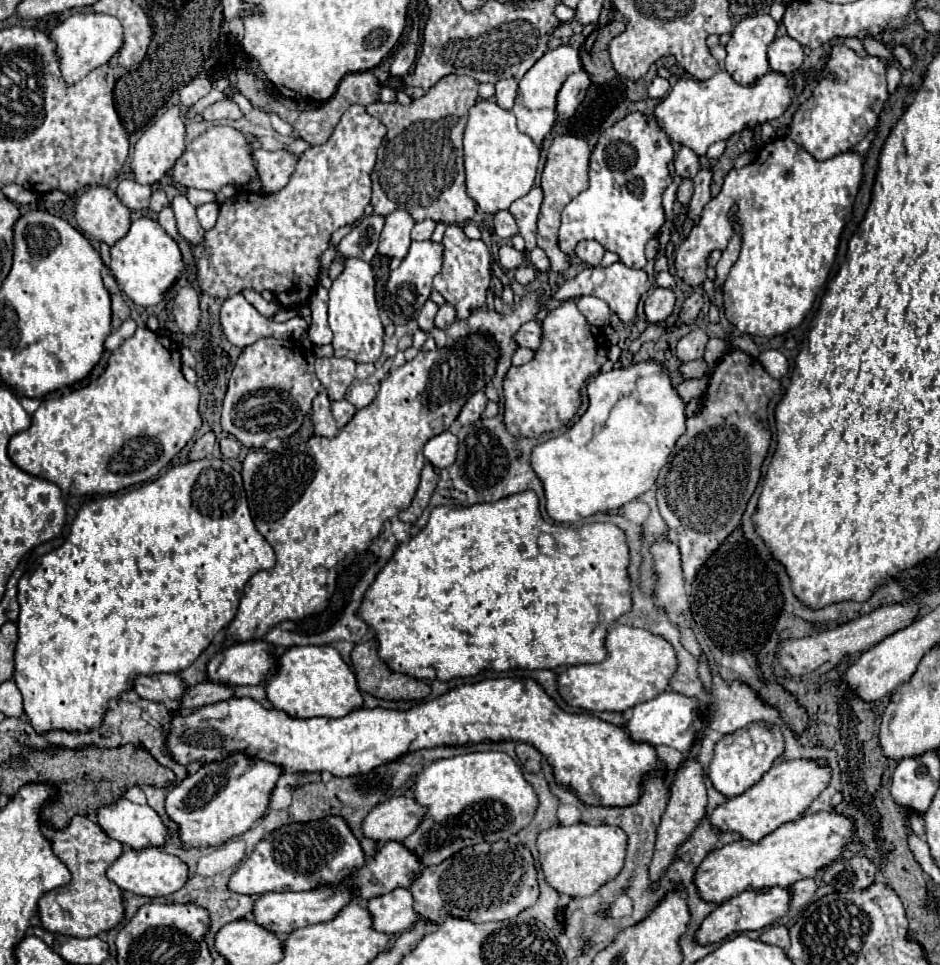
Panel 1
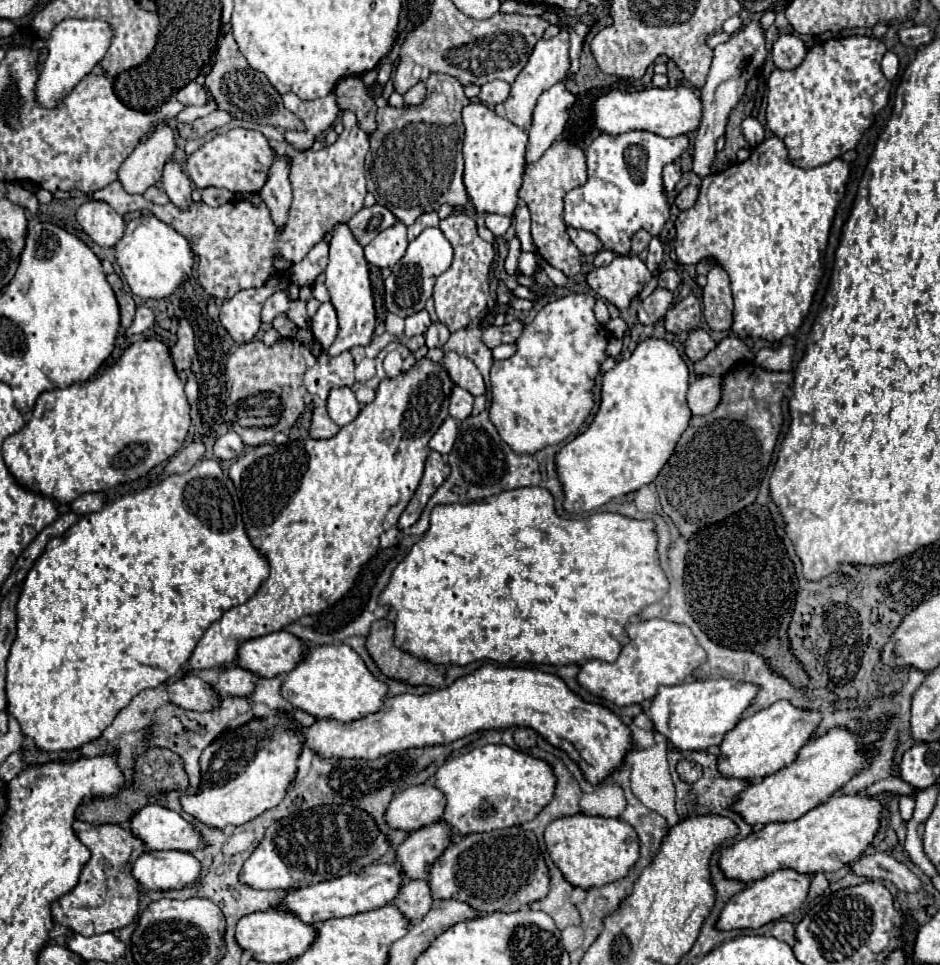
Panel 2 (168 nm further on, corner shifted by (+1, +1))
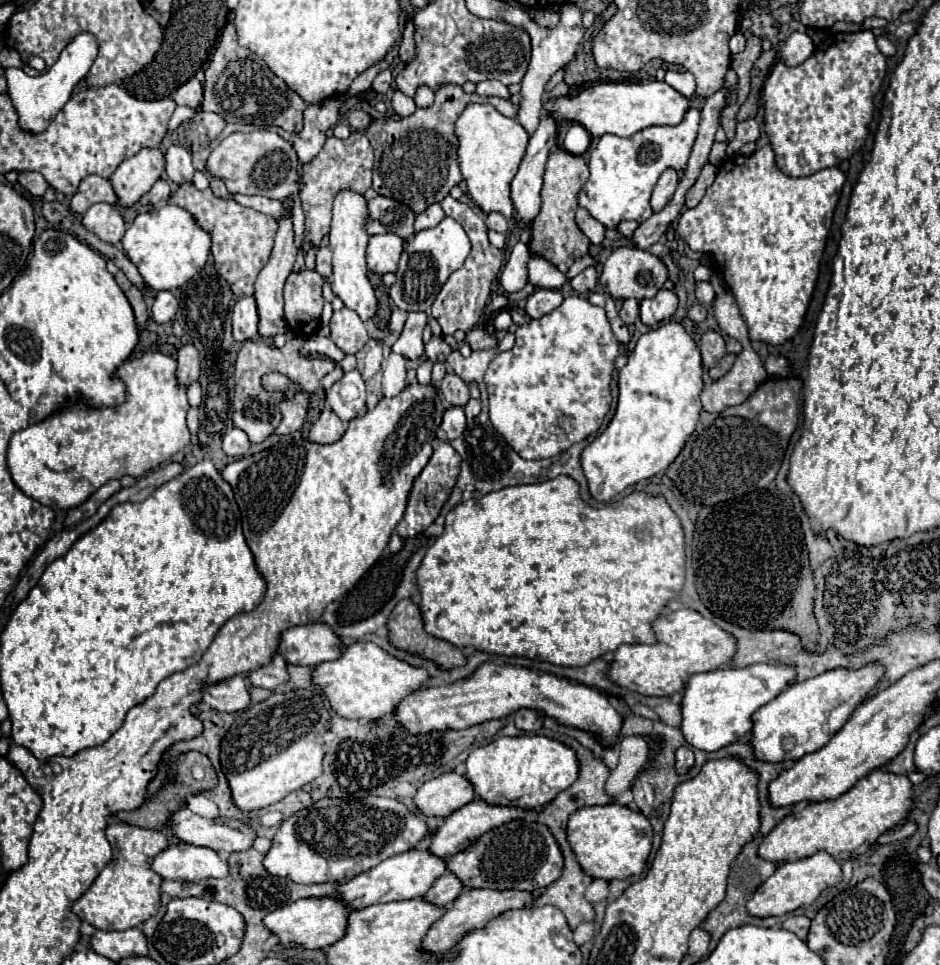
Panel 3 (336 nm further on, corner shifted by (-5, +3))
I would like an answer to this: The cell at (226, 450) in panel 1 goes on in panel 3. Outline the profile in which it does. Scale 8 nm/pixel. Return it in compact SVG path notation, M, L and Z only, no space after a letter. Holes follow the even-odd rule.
M233 428L223 436L223 452L229 456L243 456L249 450L249 438L243 430Z

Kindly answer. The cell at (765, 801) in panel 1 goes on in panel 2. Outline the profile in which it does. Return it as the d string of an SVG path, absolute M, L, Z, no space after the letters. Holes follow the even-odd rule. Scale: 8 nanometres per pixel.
M841 728L829 730L825 736L809 740L809 744L799 750L797 758L789 766L781 768L781 772L765 776L763 780L747 786L731 804L731 810L737 812L751 826L797 820L805 812L833 796L845 782L849 782L853 774L857 774L865 766L865 754L861 754L859 750L859 740L873 742L875 738L877 734L873 732L865 738L857 738Z

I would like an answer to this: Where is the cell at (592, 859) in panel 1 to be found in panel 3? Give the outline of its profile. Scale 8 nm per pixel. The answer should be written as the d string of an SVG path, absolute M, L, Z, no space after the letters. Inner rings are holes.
M621 804L587 806L571 814L567 826L567 838L583 872L587 872L591 878L623 880L643 872L647 858L651 854L653 828L639 810L631 810Z

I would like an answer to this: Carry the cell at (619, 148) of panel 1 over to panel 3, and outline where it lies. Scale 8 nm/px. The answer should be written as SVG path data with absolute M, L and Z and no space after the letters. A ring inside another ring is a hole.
M689 108L677 126L649 126L629 138L619 138L605 134L599 138L597 146L591 150L589 158L589 180L581 188L579 206L587 208L589 214L607 228L617 228L623 220L643 222L651 216L649 198L667 168L683 172L697 138L699 110Z

